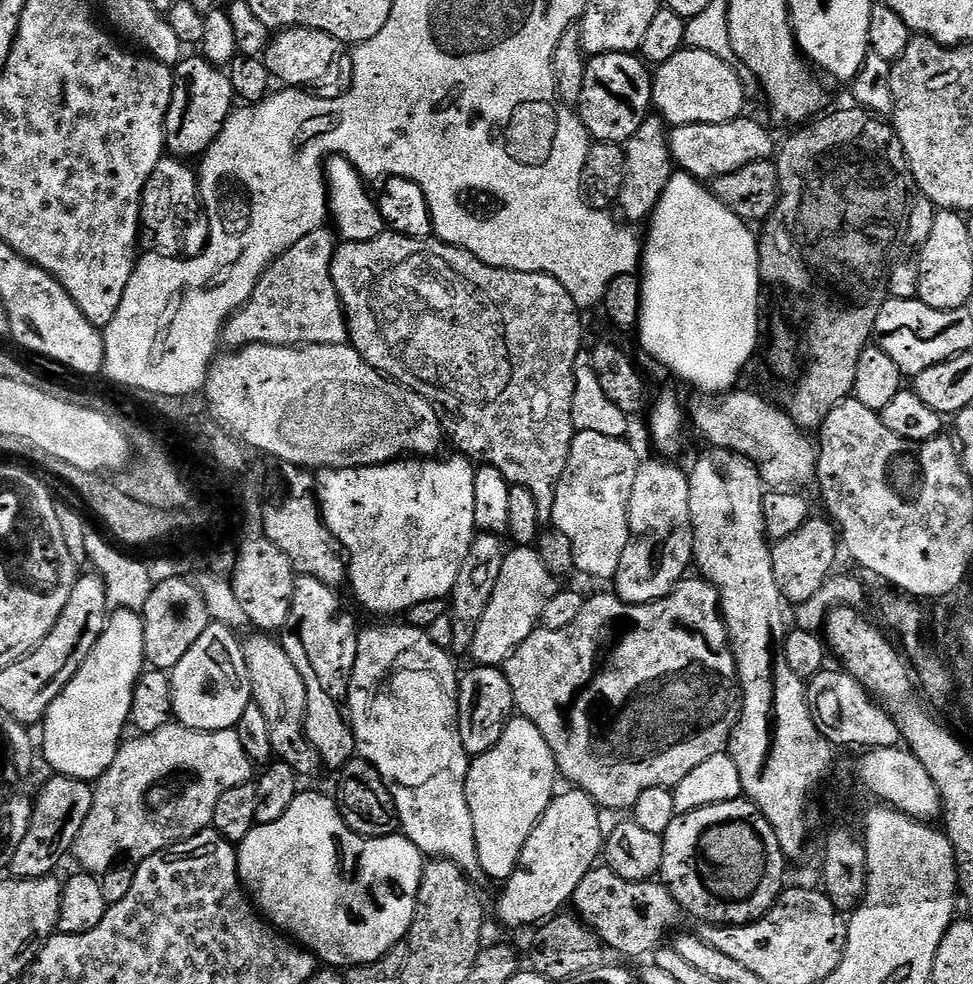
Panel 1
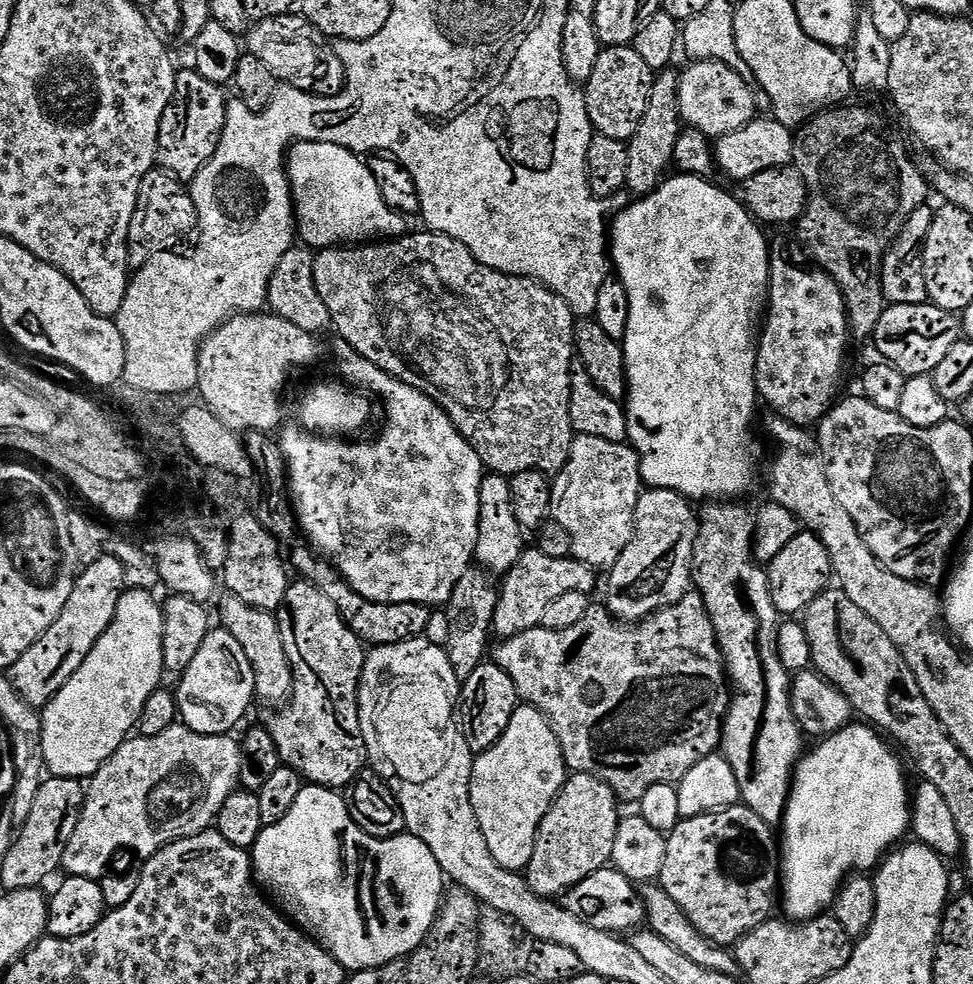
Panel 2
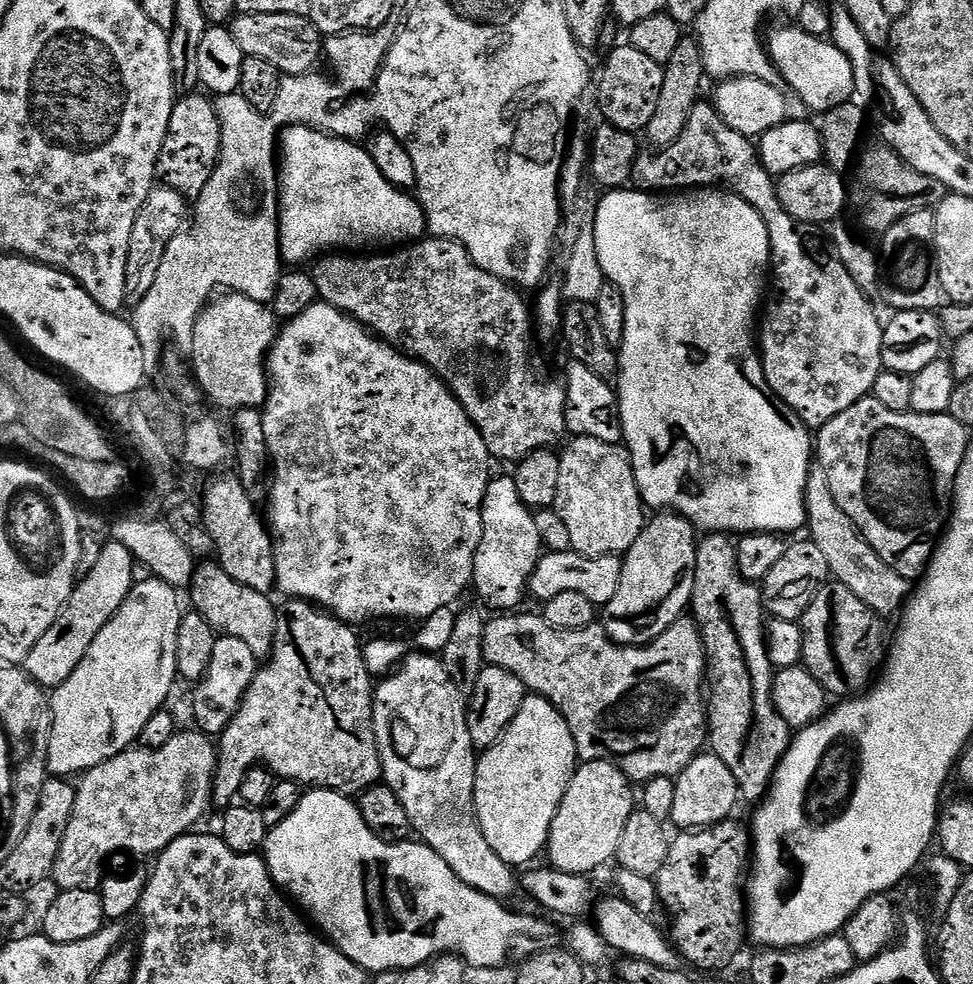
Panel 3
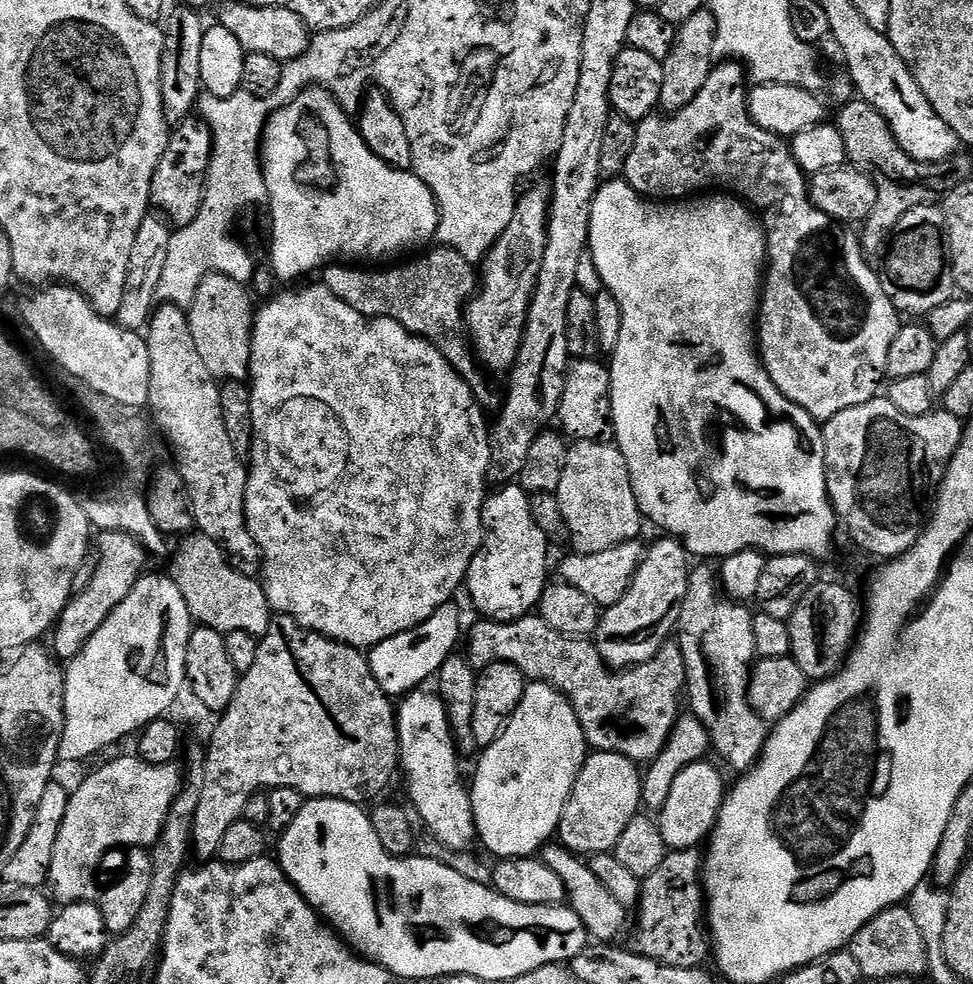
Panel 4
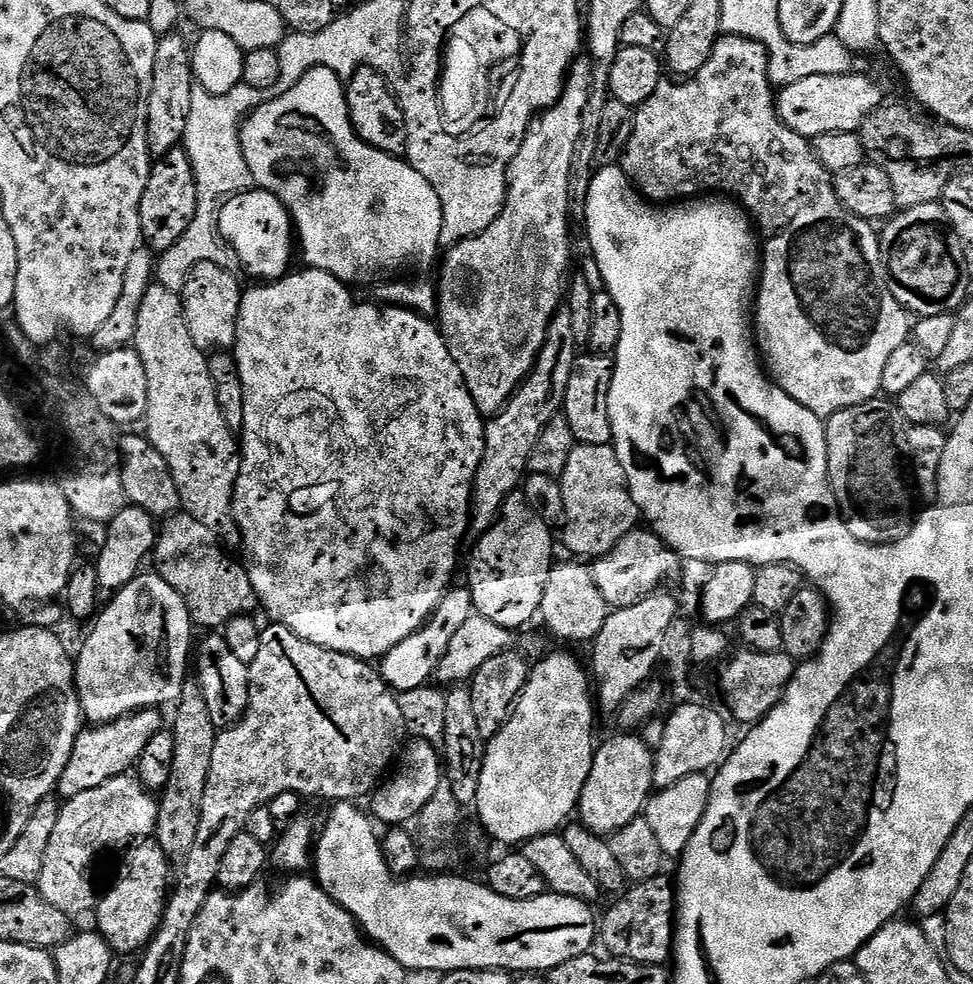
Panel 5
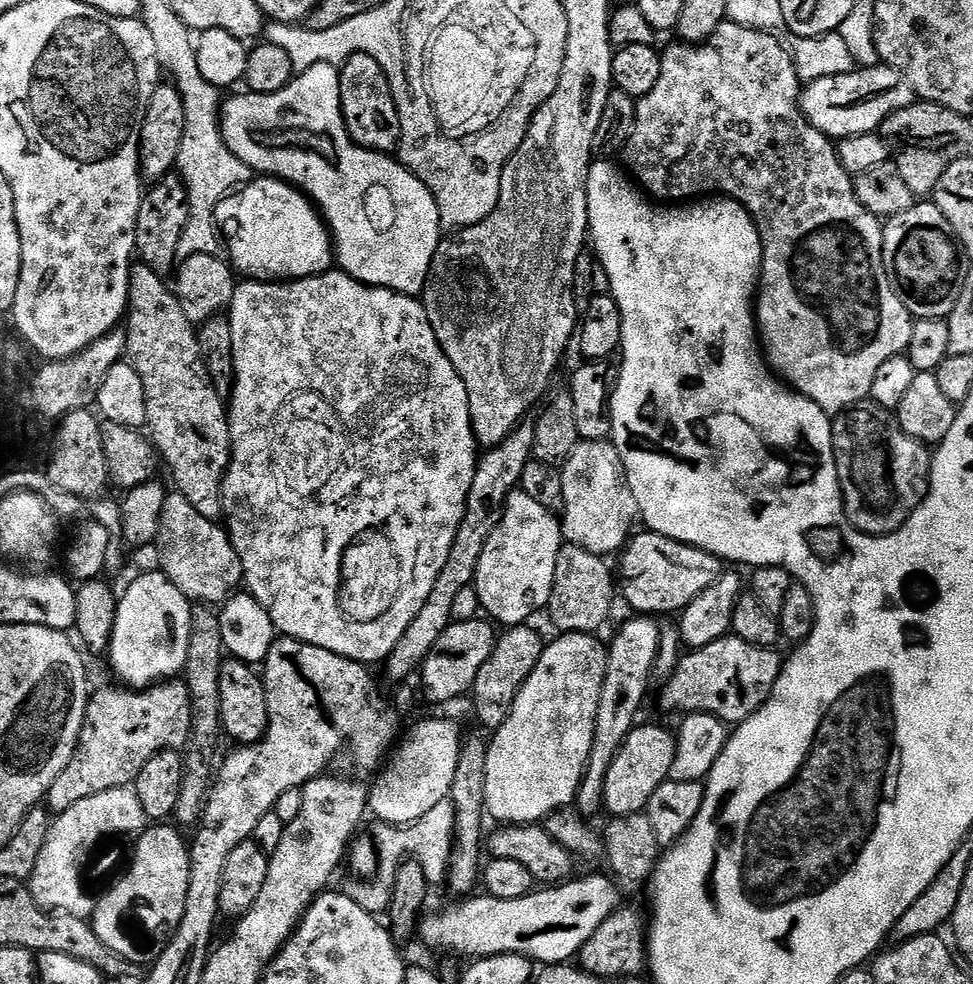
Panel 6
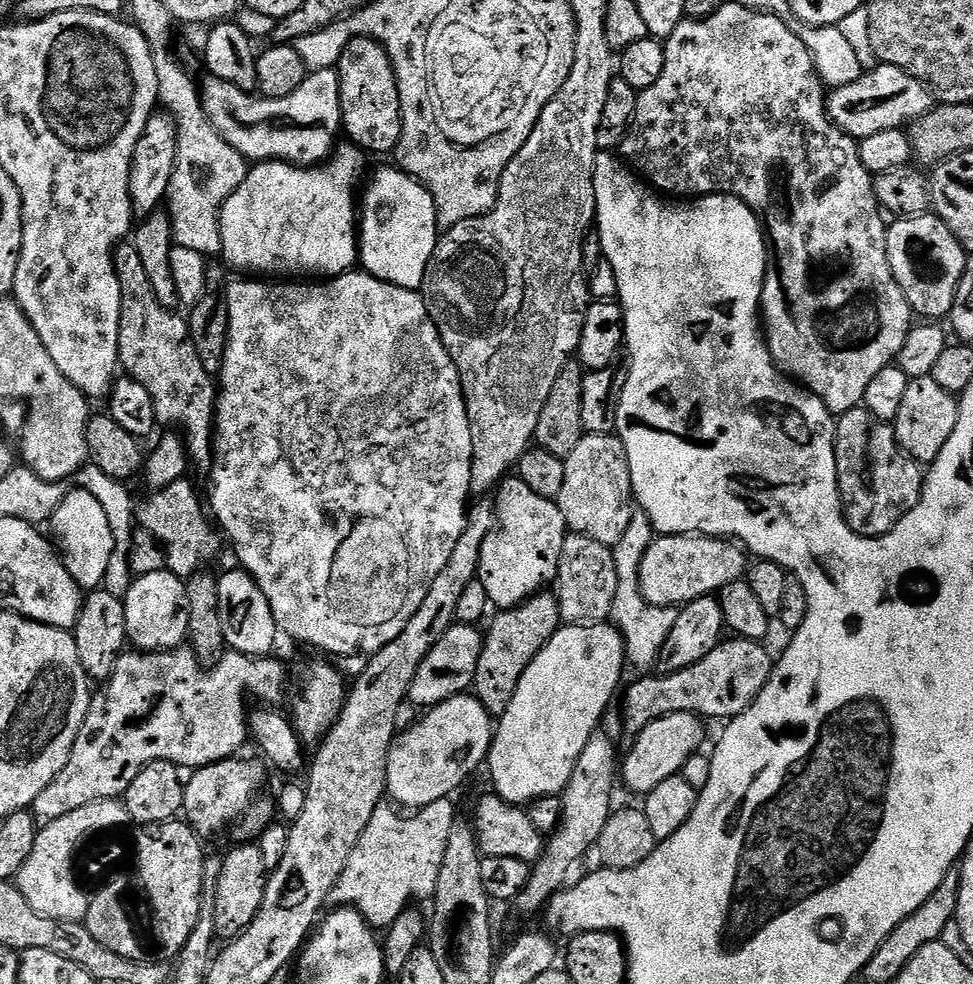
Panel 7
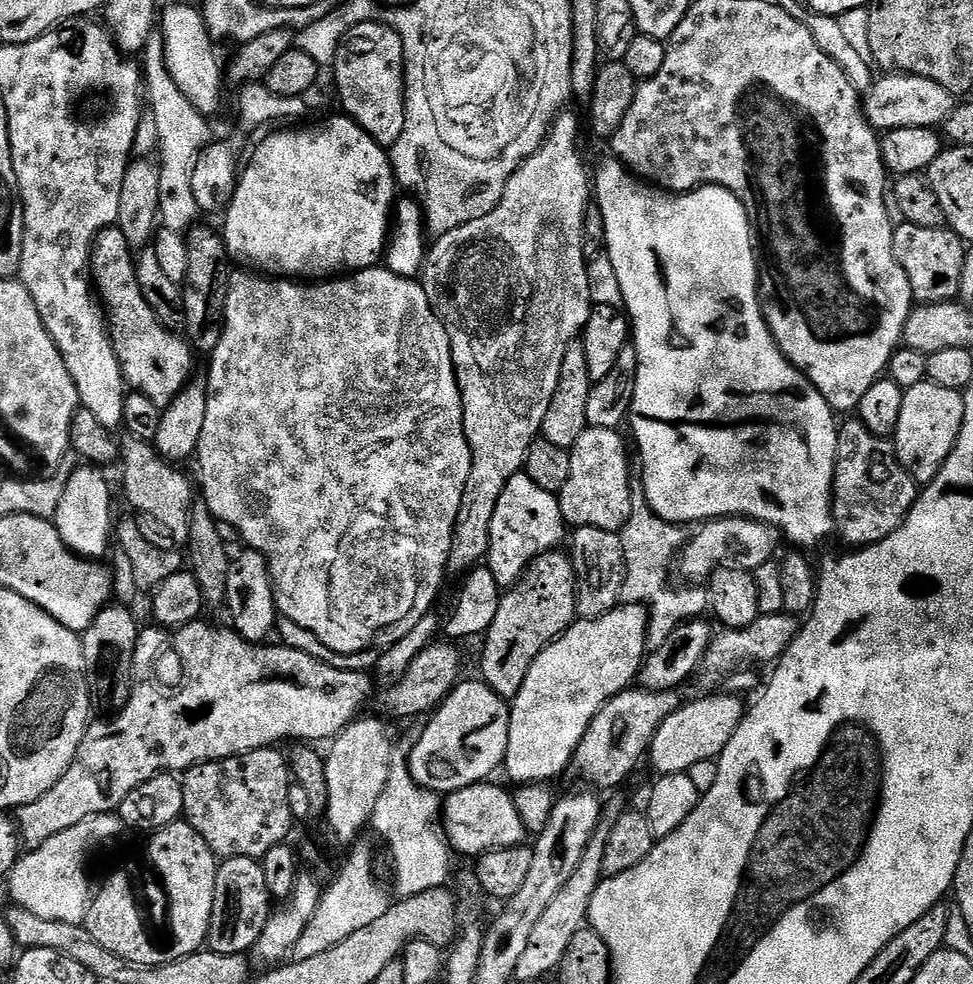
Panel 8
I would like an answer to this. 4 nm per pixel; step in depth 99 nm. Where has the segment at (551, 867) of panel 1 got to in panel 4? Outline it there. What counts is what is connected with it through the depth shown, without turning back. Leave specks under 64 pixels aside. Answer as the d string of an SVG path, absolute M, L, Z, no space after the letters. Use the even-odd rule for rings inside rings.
M593 751L585 760L574 790L562 810L558 829L559 843L578 856L591 858L599 852L612 852L622 830L642 808L640 799L640 782L642 772L637 761L613 752Z

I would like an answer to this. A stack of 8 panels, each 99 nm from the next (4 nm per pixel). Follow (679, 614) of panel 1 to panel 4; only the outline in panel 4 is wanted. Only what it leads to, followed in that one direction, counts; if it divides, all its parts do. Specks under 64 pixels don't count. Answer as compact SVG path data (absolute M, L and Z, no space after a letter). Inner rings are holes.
M529 614L508 624L499 624L496 620L483 618L477 621L477 624L466 632L466 655L472 667L479 670L494 662L506 662L518 666L518 670L522 670L522 674L529 681L557 688L568 699L570 706L574 706L574 714L578 714L578 722L588 740L589 749L622 754L637 762L650 762L666 746L676 721L682 715L680 700L682 704L688 686L686 658L682 656L679 643L669 642L662 645L658 654L654 654L654 658L635 664L633 668L613 670L601 658L591 639L564 636L549 626L539 614Z

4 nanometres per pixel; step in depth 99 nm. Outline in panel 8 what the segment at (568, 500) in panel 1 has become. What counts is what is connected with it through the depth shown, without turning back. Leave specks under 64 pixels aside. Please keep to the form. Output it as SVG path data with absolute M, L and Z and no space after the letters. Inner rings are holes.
M587 428L582 438L574 442L574 446L570 449L570 478L566 478L566 486L562 486L558 494L565 525L573 529L594 526L598 530L619 533L631 518L630 460L628 460L628 448L620 435L617 430Z

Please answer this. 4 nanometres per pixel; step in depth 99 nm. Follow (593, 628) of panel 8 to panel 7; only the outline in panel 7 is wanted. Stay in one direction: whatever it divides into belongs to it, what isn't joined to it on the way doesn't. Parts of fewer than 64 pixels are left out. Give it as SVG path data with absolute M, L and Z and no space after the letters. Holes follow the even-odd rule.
M570 624L559 628L522 674L522 682L518 682L518 690L510 706L506 706L506 714L499 716L495 725L486 761L486 771L492 779L491 791L507 804L517 806L527 806L543 796L560 796L570 782L570 774L574 774L582 746L586 746L592 733L601 727L600 719L608 703L615 696L617 699L624 668L624 636L612 624Z

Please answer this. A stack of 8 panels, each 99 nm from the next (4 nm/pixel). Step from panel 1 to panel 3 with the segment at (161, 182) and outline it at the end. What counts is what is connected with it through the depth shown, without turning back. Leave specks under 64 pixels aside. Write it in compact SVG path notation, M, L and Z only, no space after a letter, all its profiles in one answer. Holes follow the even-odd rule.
M157 183L150 194L146 194L146 202L142 202L142 210L138 210L134 218L134 230L130 234L130 246L126 254L125 305L134 306L146 298L146 290L150 290L150 286L154 286L154 278L158 278L158 266L162 266L162 254L166 254L166 246L170 246L177 234L185 231L189 220L189 201L176 190Z

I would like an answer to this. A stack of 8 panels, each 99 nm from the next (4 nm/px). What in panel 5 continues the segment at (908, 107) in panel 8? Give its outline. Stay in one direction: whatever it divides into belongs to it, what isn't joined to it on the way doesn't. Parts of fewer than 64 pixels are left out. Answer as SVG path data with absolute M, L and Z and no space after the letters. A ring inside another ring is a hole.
M811 76L783 85L776 97L776 113L790 130L815 138L835 132L856 132L875 108L885 103L884 92L868 76Z

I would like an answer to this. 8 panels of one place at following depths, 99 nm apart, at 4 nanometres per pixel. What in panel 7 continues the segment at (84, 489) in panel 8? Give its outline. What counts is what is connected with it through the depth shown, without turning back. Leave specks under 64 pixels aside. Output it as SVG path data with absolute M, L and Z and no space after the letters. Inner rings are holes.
M83 488L71 489L59 504L50 524L51 528L54 526L51 535L55 547L76 584L82 590L101 587L103 585L101 582L117 555L112 525L106 516L104 506Z

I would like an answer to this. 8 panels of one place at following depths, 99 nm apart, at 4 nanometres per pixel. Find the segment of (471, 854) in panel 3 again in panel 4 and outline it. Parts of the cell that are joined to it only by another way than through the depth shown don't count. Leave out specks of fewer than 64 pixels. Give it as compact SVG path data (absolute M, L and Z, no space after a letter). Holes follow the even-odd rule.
M417 690L409 692L399 701L396 708L396 729L400 739L400 767L402 780L408 783L411 807L416 807L415 815L420 815L419 823L432 831L432 836L440 844L464 852L477 843L476 823L472 813L472 797L466 780L460 777L461 753L452 735L448 721L448 711L444 701L435 691Z

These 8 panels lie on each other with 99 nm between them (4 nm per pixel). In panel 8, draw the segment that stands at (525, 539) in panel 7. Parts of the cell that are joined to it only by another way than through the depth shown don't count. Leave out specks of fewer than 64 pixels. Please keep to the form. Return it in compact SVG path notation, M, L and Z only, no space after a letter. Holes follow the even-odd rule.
M521 470L506 482L502 498L498 498L498 507L494 509L494 518L490 522L490 546L486 557L486 566L494 574L494 582L507 590L520 581L520 576L543 552L559 549L565 543L566 525L560 509L557 493L542 490L534 478Z

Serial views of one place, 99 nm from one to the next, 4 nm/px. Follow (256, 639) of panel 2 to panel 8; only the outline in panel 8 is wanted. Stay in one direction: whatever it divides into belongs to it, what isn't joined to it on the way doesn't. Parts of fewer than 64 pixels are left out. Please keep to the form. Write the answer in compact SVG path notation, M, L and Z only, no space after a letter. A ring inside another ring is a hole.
M125 435L120 440L119 463L124 464L124 496L129 506L149 516L154 523L161 524L174 539L187 541L192 535L190 514L194 503L194 484L176 469L179 467L173 461L162 459L155 443L142 438Z

